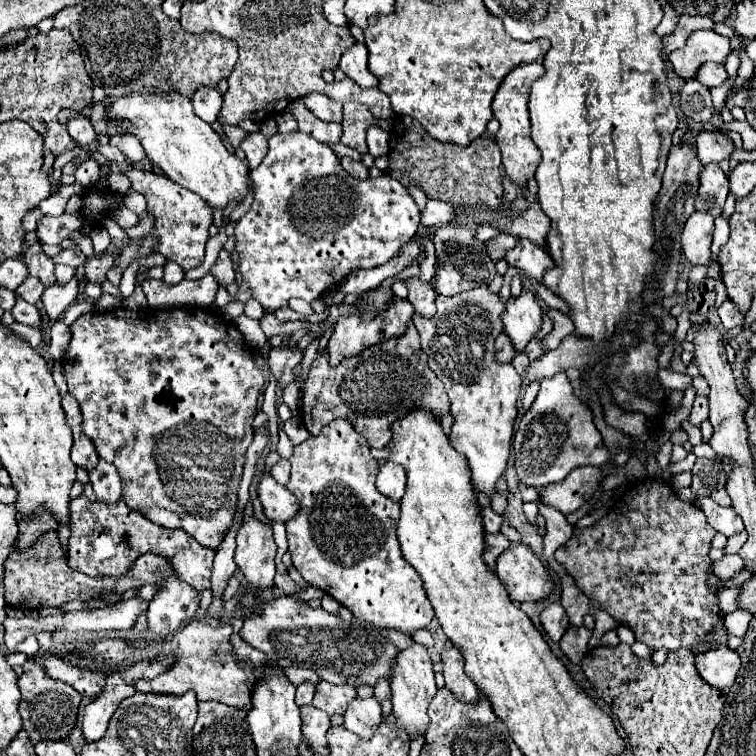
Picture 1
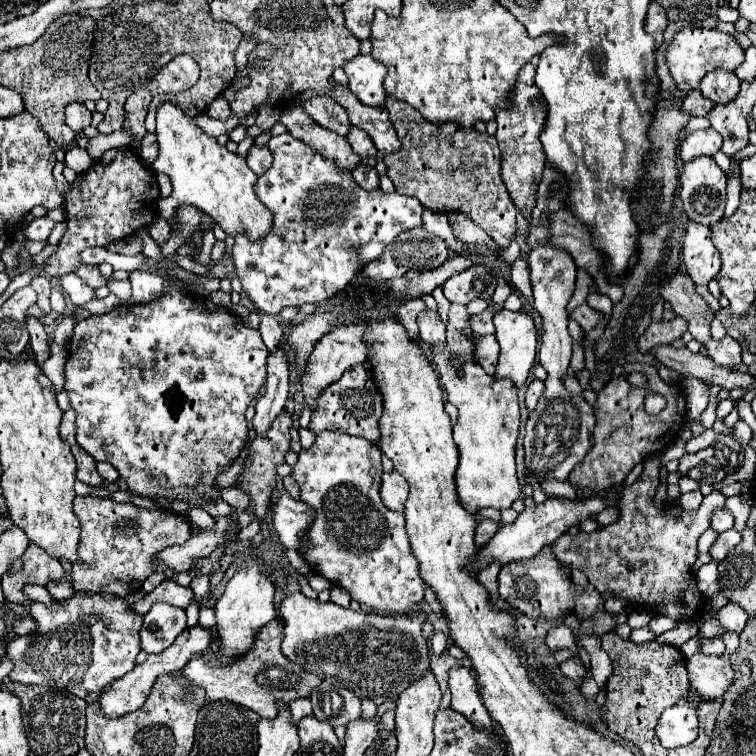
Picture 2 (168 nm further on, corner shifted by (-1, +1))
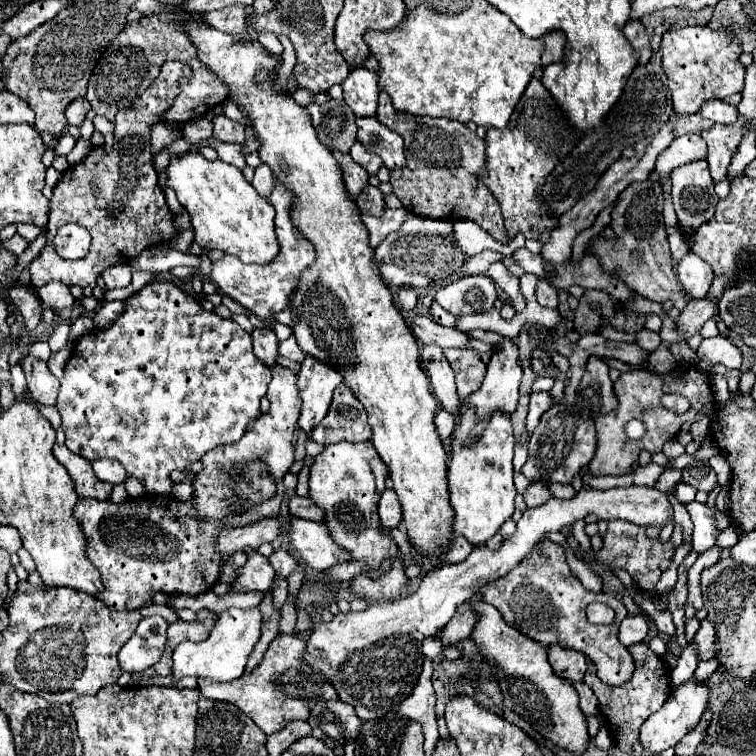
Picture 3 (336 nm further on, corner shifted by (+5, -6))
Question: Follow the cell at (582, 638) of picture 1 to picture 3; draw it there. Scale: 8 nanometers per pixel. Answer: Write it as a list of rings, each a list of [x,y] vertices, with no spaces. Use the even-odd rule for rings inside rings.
[[[574,683],[578,695],[580,695],[580,709],[584,715],[596,715],[598,713],[598,703],[594,693],[586,687],[586,683]]]

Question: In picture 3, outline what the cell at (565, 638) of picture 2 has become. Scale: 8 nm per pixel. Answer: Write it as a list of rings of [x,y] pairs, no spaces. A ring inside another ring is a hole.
[[[550,647],[548,659],[554,669],[554,673],[568,681],[582,681],[586,673],[586,657],[578,651],[562,649],[562,647]]]

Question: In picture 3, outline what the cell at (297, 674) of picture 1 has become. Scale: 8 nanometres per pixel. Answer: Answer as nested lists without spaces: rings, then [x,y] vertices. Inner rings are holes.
[[[280,635],[270,643],[264,655],[264,661],[256,667],[254,673],[242,675],[228,683],[198,679],[198,689],[204,697],[238,705],[242,713],[254,719],[254,723],[266,735],[272,735],[276,731],[282,731],[290,721],[296,721],[296,719],[306,721],[310,715],[310,709],[316,703],[338,699],[338,693],[332,687],[332,683],[328,683],[328,679],[316,667],[310,667],[304,661],[304,649],[306,649],[306,641],[302,637]]]

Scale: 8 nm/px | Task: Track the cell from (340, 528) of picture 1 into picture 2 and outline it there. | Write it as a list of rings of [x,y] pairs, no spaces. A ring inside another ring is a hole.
[[[326,430],[316,436],[316,442],[310,448],[302,448],[298,462],[292,466],[292,478],[300,486],[300,500],[316,512],[316,518],[300,538],[302,548],[298,552],[308,560],[314,572],[346,588],[352,600],[360,602],[364,610],[376,614],[408,614],[418,610],[422,604],[424,582],[420,580],[418,562],[410,552],[408,534],[404,530],[404,514],[388,510],[380,500],[380,458],[382,452],[378,446],[340,430]]]

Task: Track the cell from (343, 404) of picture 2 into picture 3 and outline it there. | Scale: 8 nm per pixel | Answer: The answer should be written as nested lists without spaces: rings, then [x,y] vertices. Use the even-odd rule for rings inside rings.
[[[340,385],[334,391],[328,415],[314,429],[312,441],[320,445],[332,445],[340,441],[350,441],[350,443],[370,441],[370,437],[372,429],[368,425],[362,403],[354,399],[354,395],[346,389],[346,385]]]

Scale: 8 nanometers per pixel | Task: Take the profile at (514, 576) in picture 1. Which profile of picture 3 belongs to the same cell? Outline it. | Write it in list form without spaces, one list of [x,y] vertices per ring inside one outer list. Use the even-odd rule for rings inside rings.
[[[548,539],[540,541],[534,547],[534,553],[524,557],[524,561],[516,565],[516,569],[506,573],[506,577],[494,581],[494,585],[486,585],[482,597],[486,603],[494,605],[502,613],[508,625],[538,641],[540,645],[562,645],[564,649],[584,653],[596,665],[602,683],[610,687],[620,687],[632,679],[632,673],[636,669],[634,659],[630,651],[618,641],[618,625],[628,615],[622,599],[612,593],[594,593],[584,589],[580,579],[572,575],[566,563],[566,549],[562,545]],[[592,601],[602,601],[616,611],[616,619],[612,625],[588,623],[584,609]]]

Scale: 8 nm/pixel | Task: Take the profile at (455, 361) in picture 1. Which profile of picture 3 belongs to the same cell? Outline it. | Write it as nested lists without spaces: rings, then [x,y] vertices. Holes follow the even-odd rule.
[[[474,409],[460,411],[460,421],[454,429],[454,445],[448,463],[448,489],[450,489],[450,505],[454,509],[452,531],[456,535],[466,537],[466,541],[474,547],[486,545],[490,537],[498,533],[504,521],[508,521],[514,513],[514,432],[512,423],[506,415],[494,413],[486,425],[484,435],[472,447],[462,447],[460,443],[468,439],[470,429],[476,425]]]

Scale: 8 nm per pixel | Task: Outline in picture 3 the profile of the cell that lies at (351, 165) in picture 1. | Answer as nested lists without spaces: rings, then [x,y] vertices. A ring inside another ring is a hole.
[[[368,185],[368,187],[358,195],[356,205],[360,207],[360,211],[362,211],[364,215],[376,215],[376,217],[380,217],[380,215],[384,213],[384,209],[386,209],[382,191],[380,191],[378,187],[372,187],[372,185]]]

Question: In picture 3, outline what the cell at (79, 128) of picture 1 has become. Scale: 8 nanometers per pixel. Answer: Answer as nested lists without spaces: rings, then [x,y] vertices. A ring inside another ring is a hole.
[[[78,97],[74,99],[68,109],[66,109],[66,119],[70,125],[80,125],[86,119],[86,113],[90,111],[90,103],[86,101],[86,97]]]

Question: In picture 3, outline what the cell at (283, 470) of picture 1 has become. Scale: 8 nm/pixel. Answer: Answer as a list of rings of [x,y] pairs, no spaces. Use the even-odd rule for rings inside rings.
[[[298,495],[290,497],[290,513],[302,519],[314,519],[324,523],[324,511],[314,501],[308,501],[308,497],[298,497]]]

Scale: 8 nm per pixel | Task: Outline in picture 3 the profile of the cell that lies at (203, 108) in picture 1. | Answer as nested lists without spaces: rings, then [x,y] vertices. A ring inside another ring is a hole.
[[[218,115],[214,119],[214,137],[224,143],[244,143],[244,125],[238,121],[232,121],[224,115]]]

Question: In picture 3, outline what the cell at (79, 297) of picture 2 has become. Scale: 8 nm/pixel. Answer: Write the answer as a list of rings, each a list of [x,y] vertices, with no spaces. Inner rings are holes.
[[[52,281],[52,283],[44,285],[44,287],[40,287],[40,289],[36,291],[36,295],[40,297],[40,303],[42,303],[44,307],[50,307],[50,309],[54,309],[54,311],[58,311],[58,309],[62,309],[62,307],[72,307],[72,305],[74,305],[74,297],[72,297],[70,289],[68,289],[64,283]]]

